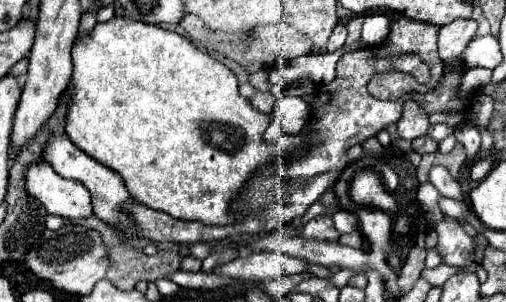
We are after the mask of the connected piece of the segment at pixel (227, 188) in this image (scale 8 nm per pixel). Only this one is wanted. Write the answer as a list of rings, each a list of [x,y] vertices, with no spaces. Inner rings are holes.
[[[113,16],[103,24],[97,22],[87,36],[77,36],[73,44],[73,66],[73,78],[65,92],[65,134],[85,154],[115,170],[131,196],[151,210],[211,226],[229,224],[233,222],[229,204],[251,174],[277,156],[289,156],[293,150],[305,146],[303,134],[281,136],[277,144],[265,142],[261,136],[271,118],[239,96],[235,74],[185,36],[163,30],[161,26],[143,24],[127,16]]]

